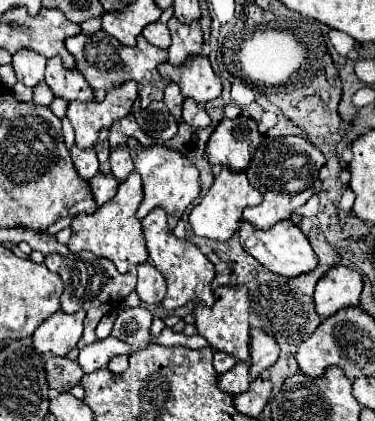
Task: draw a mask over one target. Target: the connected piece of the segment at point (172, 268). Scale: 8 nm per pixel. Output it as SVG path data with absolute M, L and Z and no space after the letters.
M155 208L151 210L143 220L143 234L147 240L147 250L149 250L149 258L153 260L153 264L157 266L157 270L167 278L167 294L163 298L163 306L173 310L183 306L189 300L203 300L207 306L213 304L213 288L211 282L215 278L215 266L209 262L209 258L189 240L181 240L177 238L169 226L167 226L167 214L163 208Z

